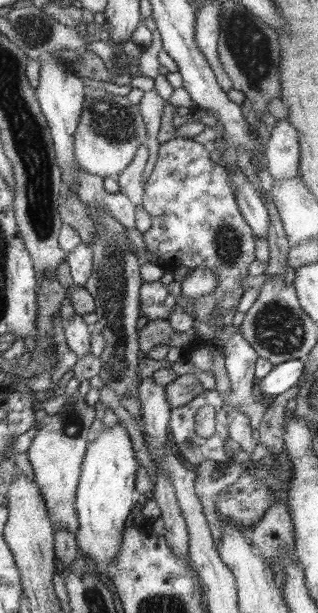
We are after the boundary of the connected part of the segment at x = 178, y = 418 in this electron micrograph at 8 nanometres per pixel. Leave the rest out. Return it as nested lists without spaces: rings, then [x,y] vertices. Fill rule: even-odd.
[[[210,390],[202,395],[200,398],[195,398],[192,401],[187,402],[182,407],[172,408],[170,412],[170,421],[168,422],[169,430],[171,430],[171,438],[179,449],[179,456],[182,460],[192,467],[196,467],[199,464],[206,461],[220,462],[224,465],[228,465],[231,462],[229,455],[225,453],[224,446],[226,440],[229,438],[228,423],[224,421],[225,415],[222,412],[224,398],[222,394],[217,390]],[[205,405],[211,405],[218,412],[218,422],[216,425],[216,431],[213,436],[205,438],[203,435],[198,435],[196,430],[196,412]]]

